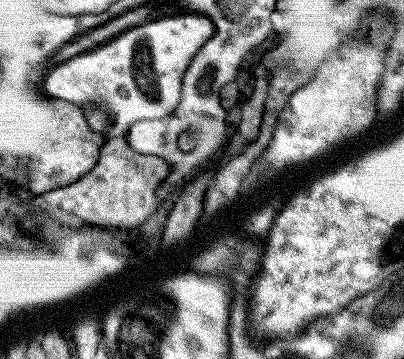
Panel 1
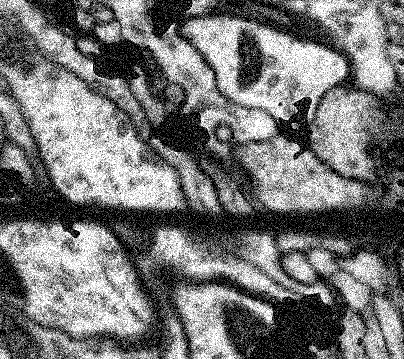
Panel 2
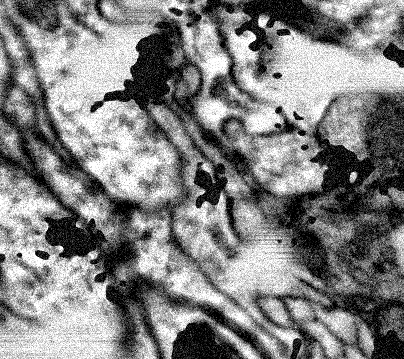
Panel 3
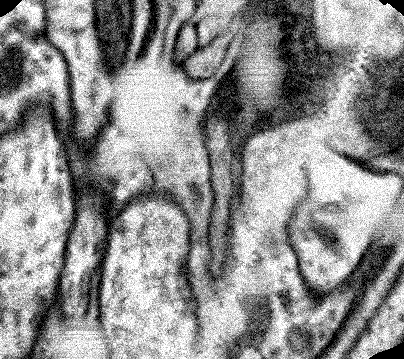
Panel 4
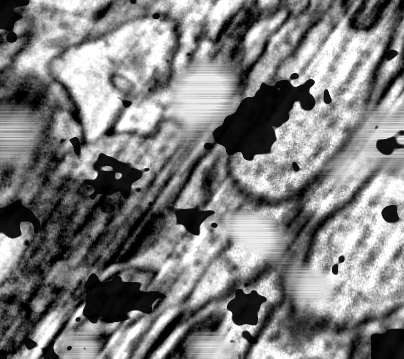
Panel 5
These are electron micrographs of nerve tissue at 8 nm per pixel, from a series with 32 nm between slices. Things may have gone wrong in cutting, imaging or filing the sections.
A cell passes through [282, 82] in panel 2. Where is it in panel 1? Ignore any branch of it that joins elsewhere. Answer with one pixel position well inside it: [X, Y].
[138, 77]

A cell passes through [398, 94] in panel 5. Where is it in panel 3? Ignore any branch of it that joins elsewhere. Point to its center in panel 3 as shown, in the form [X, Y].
[16, 106]

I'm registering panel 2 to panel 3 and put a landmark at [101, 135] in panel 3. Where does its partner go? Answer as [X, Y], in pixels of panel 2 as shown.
[95, 175]

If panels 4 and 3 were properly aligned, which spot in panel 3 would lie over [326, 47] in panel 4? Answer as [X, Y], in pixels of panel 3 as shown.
[386, 230]

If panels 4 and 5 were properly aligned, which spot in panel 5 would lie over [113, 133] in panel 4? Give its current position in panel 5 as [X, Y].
[243, 272]

